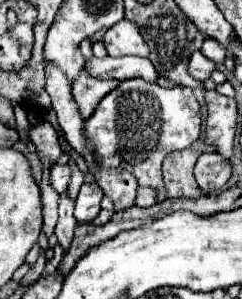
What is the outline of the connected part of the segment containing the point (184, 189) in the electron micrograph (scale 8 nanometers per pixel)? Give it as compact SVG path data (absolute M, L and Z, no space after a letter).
M203 134L201 138L191 144L185 150L171 152L163 160L163 182L167 190L167 198L199 198L207 196L195 182L193 176L193 166L203 152L213 152L213 148L203 144Z

